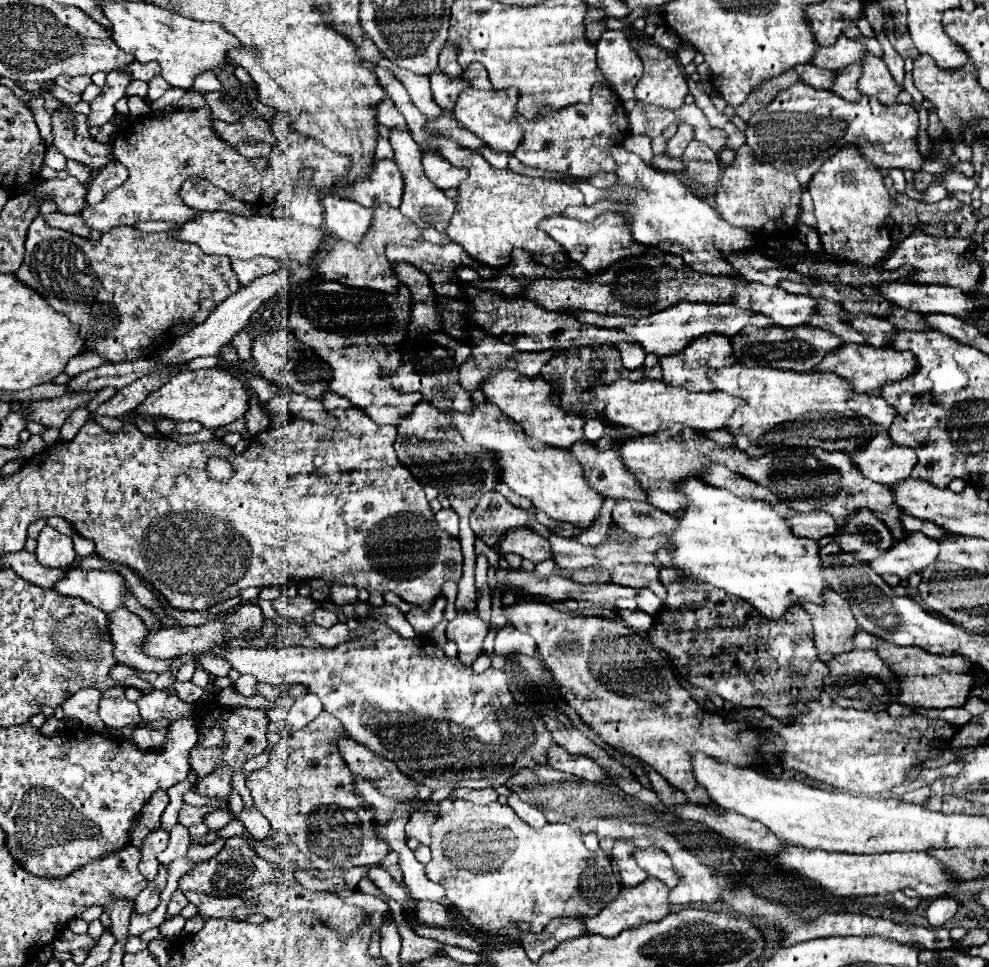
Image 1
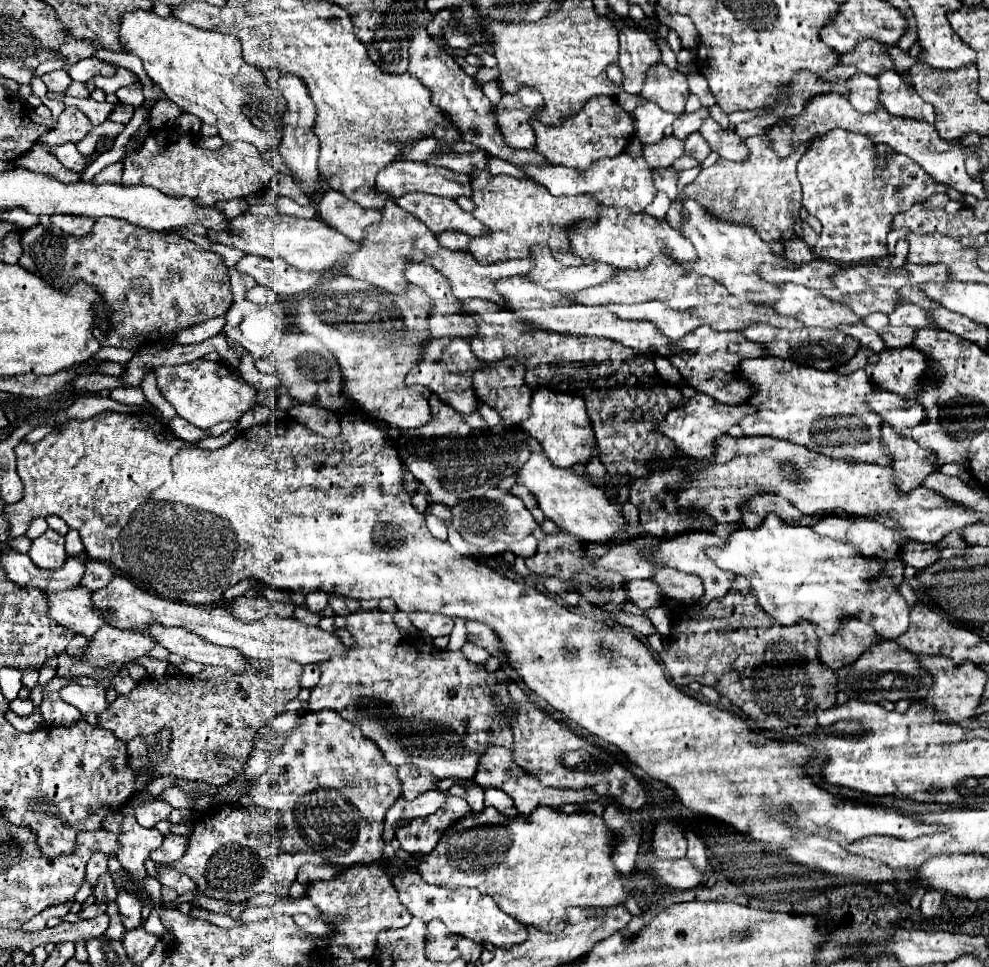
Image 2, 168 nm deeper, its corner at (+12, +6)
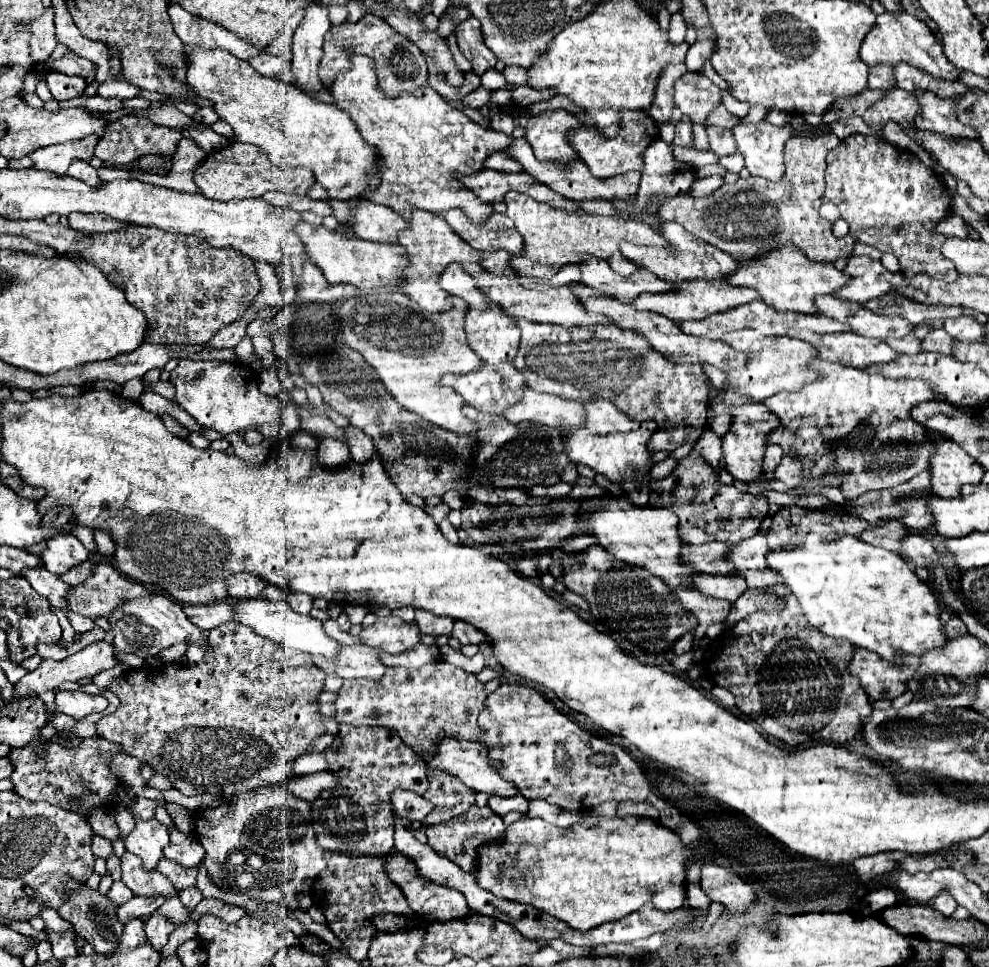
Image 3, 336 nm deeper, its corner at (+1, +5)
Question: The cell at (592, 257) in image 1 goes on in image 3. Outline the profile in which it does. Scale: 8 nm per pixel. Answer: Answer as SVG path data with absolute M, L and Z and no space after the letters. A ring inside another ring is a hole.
M665 219L659 221L659 229L657 233L661 237L665 237L665 241L669 243L667 247L645 247L645 245L635 245L629 241L621 241L619 251L635 265L655 273L657 277L671 281L671 283L681 283L681 281L691 281L691 279L723 279L723 275L729 275L731 271L735 271L735 259L731 255L727 255L725 251L705 243L703 239L697 239L695 235L691 235L689 231L685 231L683 227L679 227L679 223L669 223Z

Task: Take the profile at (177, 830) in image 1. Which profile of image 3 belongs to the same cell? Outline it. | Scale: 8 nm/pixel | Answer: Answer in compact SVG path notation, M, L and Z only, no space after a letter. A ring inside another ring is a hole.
M187 837L179 845L171 843L169 847L165 847L163 853L165 853L167 859L179 863L181 867L197 867L205 857L205 851L203 851L203 847L199 845L199 841L195 837Z

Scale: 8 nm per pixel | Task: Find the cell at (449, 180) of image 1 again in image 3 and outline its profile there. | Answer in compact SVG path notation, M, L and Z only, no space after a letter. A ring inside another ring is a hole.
M493 153L483 161L485 169L495 169L495 171L523 171L523 167L519 167L519 163L515 163L513 159L507 159L507 155L503 153Z

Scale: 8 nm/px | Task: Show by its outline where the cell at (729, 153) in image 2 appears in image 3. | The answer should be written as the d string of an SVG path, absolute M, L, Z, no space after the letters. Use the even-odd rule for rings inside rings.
M769 123L733 127L737 153L745 159L745 169L751 175L779 179L785 171L783 143L793 137L791 127L775 127Z

